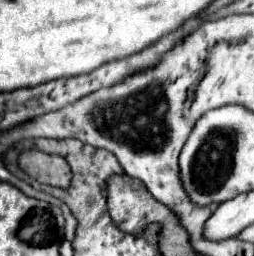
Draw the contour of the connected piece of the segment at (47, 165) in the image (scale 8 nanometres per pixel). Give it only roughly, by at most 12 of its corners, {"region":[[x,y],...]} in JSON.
{"region":[[28,149],[20,167],[40,183],[70,187],[64,157]]}

